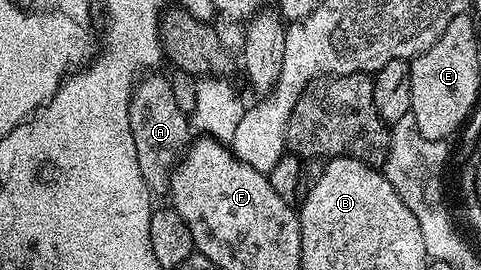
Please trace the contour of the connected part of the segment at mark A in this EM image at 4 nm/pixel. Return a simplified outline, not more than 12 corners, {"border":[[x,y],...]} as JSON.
{"border":[[169,76],[132,88],[128,124],[142,181],[169,194],[190,119]]}

